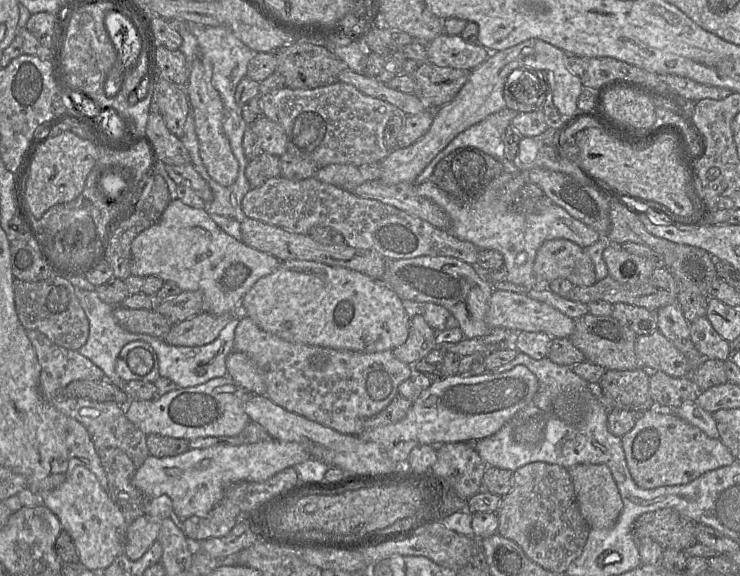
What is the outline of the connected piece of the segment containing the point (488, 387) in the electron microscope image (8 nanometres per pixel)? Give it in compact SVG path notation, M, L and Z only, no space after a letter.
M524 365L502 373L433 379L429 388L412 403L405 418L386 426L363 430L359 436L387 451L399 442L410 440L433 446L454 442L474 443L497 433L531 403L538 389L537 377Z

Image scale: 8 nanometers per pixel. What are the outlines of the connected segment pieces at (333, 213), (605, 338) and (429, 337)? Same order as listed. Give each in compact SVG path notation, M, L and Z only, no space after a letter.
M283 176L266 179L262 185L246 193L242 209L248 218L294 233L309 234L310 229L318 225L331 227L344 237L346 244L374 250L390 260L448 256L474 265L481 251L474 244L462 241L425 220L378 200L324 183L315 176L303 180L290 180Z
M590 313L574 320L575 328L569 339L587 361L606 370L633 371L641 367L635 351L638 336L629 327L611 316L595 316Z
M422 313L410 319L409 336L404 344L393 349L394 356L408 365L414 365L437 347L437 331L425 320Z

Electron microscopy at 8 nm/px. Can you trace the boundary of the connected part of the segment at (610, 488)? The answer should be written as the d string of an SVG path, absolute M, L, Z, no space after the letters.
M578 464L569 468L568 473L589 528L612 528L623 510L623 502L608 466Z

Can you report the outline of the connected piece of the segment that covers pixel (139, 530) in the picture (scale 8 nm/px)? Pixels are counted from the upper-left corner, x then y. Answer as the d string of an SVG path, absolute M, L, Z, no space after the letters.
M142 515L132 521L127 528L124 554L131 560L141 558L158 540L160 521Z

